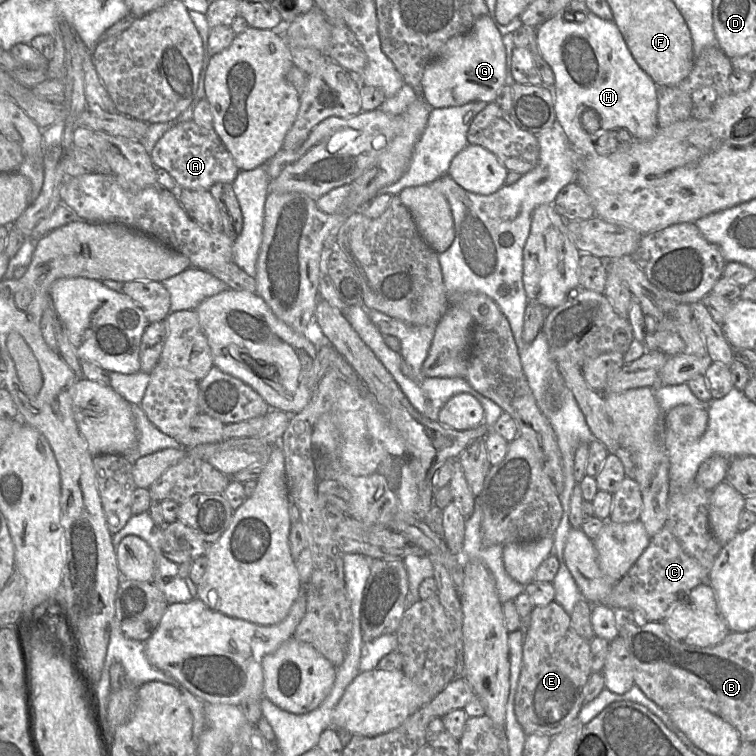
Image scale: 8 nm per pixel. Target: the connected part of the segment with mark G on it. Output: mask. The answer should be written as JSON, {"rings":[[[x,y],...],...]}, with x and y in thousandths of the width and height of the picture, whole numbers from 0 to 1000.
{"rings":[[[647,19],[634,22],[615,45],[594,52],[562,90],[558,102],[558,127],[570,143],[610,140],[623,134],[655,135],[663,115],[669,111],[669,66],[655,28]]]}

